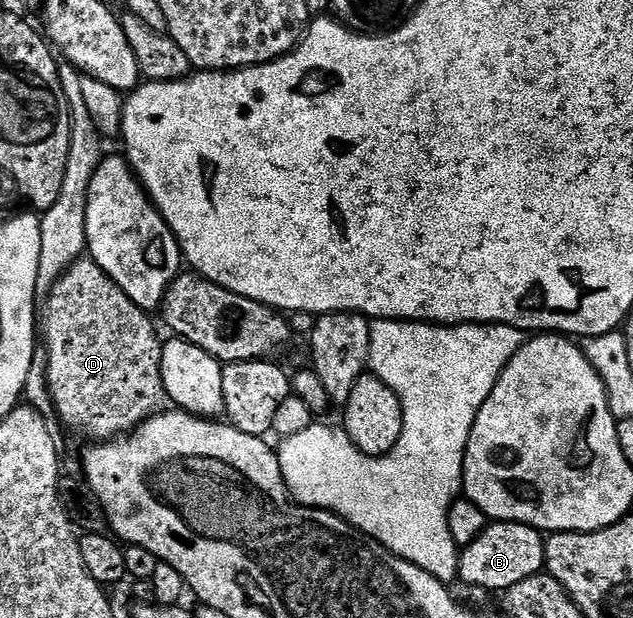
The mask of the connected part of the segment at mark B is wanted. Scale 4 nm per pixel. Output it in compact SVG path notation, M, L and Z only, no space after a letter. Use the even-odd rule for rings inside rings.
M492 521L481 534L461 550L461 582L479 590L505 592L529 576L544 573L547 565L547 543L544 535L520 522Z

